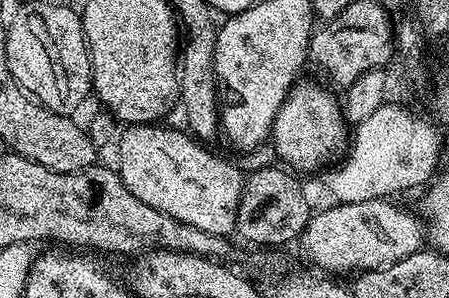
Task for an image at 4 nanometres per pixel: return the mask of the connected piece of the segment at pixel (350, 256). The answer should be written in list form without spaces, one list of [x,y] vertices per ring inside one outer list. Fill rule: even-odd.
[[[368,199],[364,203],[334,203],[323,213],[315,212],[300,238],[307,259],[327,274],[354,275],[363,269],[383,269],[419,252],[424,245],[423,222],[394,203],[390,199]]]

